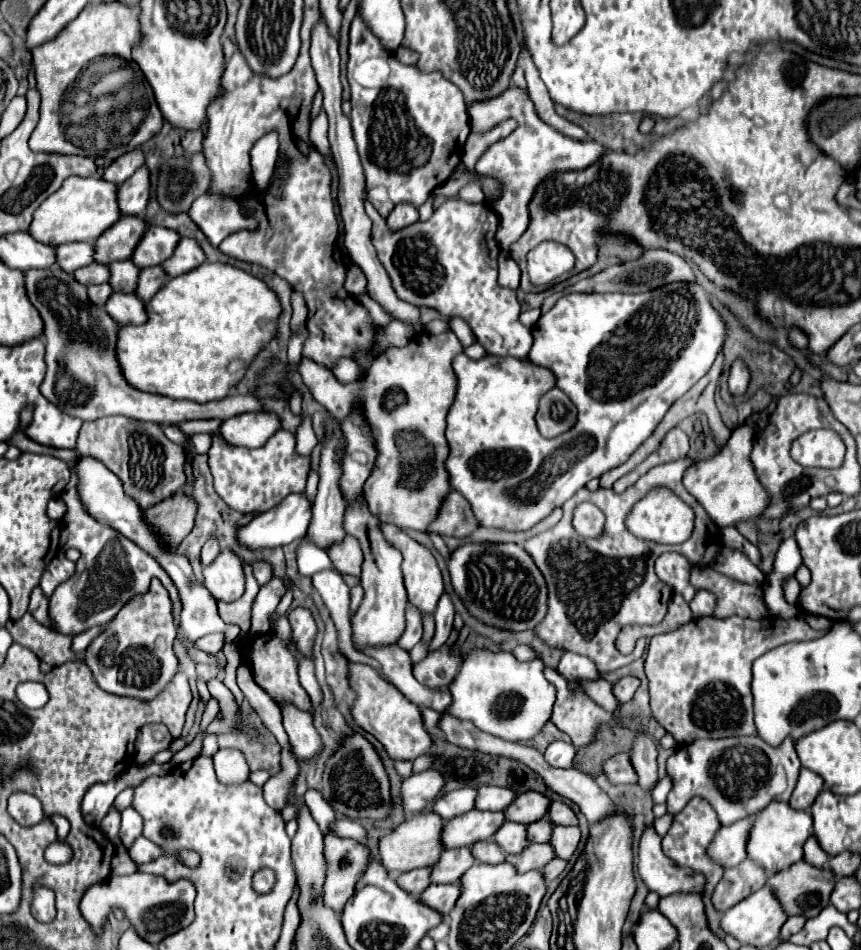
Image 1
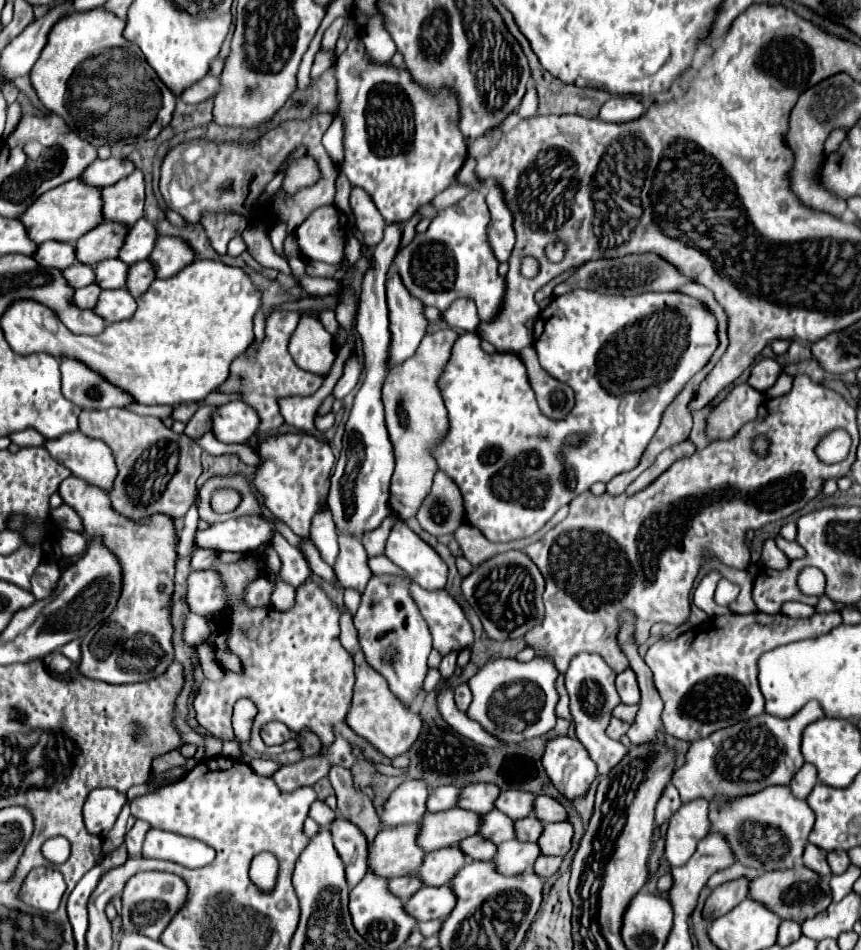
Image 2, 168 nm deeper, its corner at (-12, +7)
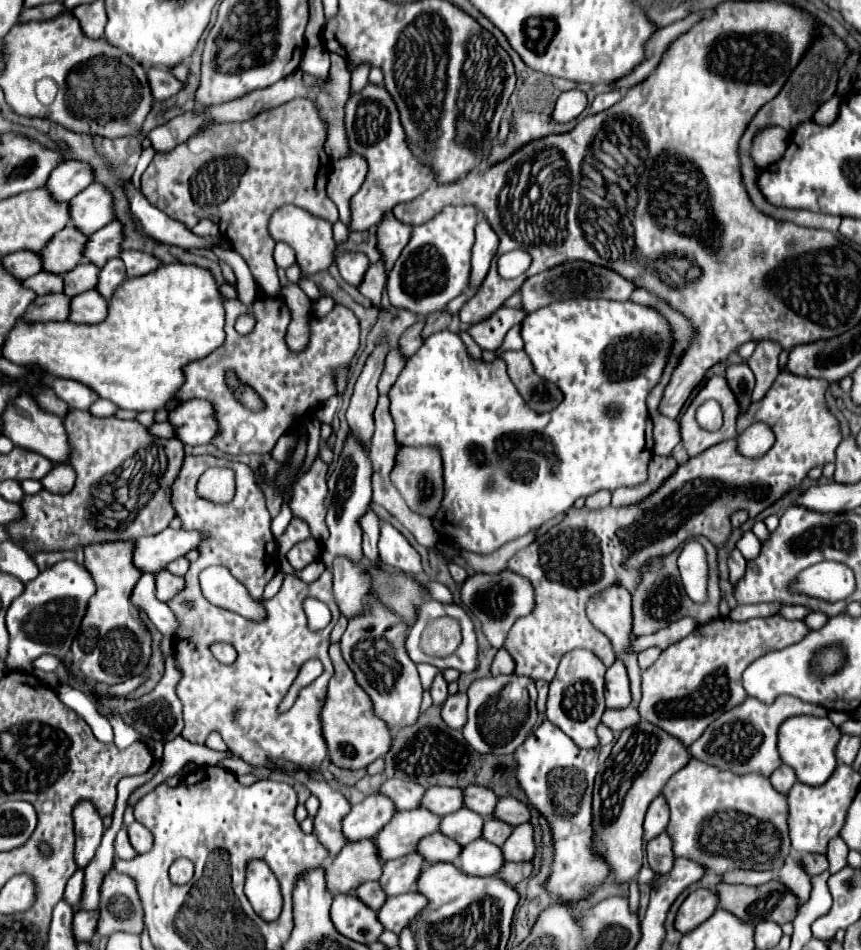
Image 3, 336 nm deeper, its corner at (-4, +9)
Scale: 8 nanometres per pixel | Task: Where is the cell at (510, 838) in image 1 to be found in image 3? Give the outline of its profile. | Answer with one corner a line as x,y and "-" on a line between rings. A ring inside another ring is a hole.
464,807
452,815
442,817
440,833
448,835
450,839
456,839
460,845
468,845
468,843
480,839
482,827
484,827
484,819

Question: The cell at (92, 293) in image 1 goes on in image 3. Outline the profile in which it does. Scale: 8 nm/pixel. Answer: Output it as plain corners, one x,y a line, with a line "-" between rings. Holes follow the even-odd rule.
56,293
56,295
44,295
28,307
24,313
24,319
34,323
34,321
66,321
70,315
70,301
72,297
66,293

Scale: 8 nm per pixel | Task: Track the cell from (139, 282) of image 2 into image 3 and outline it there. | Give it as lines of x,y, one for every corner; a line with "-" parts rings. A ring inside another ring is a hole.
110,259
100,271
100,287
96,287
106,299
114,295
120,283
126,281
126,269
122,259

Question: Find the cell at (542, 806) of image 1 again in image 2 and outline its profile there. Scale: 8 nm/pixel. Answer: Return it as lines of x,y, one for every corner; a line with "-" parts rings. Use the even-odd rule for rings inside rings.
516,789
500,791
500,797
496,799
496,809
512,819
522,819
522,817
530,815
534,799
536,799
536,795
516,791

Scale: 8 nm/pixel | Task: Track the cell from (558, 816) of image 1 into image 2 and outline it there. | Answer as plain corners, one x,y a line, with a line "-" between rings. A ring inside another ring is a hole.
540,795
534,801
534,809
532,813
536,815
536,819
540,819
542,823
554,823
554,821
564,821
566,819
566,809
552,797
548,795

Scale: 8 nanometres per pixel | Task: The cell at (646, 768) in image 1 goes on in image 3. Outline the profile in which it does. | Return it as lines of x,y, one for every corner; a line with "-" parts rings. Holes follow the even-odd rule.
612,587
612,591
604,591
604,595
598,595
592,603
588,603
586,613
588,613
588,619
592,619
594,627
600,629
610,639
616,659
620,659
626,665
628,677
630,677
632,705
638,705
640,697
642,697
642,691
640,691
640,667
638,667
638,659
630,651
630,645
632,645
632,597
630,597
630,593
624,591
624,587

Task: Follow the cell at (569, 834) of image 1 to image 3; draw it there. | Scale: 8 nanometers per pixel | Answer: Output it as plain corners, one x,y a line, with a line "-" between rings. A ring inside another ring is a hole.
522,823
514,827
508,843
502,845
506,861
532,861
536,855
534,829
530,823

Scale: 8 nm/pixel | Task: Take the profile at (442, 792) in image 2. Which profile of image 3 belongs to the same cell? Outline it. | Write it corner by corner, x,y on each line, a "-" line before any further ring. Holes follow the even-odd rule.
388,779
382,787
380,793
384,795
392,795
392,799
396,799
396,809
416,809
422,805
422,797
426,793
426,789
420,783
414,781
402,781
402,779

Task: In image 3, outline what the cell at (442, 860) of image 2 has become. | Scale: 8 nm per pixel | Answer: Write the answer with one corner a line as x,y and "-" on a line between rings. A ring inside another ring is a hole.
420,853
386,861
380,883
388,895
402,895
402,893
414,891
420,871
424,867
426,867
426,859

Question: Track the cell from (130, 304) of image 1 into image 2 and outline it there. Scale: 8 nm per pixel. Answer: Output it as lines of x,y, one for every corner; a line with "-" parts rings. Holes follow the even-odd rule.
126,289
102,291
100,301
94,307
94,313
98,317
104,317
104,321
108,321
108,323
132,317
134,311
136,311
136,301

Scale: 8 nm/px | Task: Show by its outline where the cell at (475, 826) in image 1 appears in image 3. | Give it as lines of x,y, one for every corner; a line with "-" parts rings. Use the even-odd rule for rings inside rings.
422,807
416,811
398,811
374,841
380,857
384,861
390,861
414,853
420,839
436,831
440,831
440,817

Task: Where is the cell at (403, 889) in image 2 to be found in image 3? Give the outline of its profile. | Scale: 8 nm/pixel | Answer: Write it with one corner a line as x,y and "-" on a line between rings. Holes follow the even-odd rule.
378,881
362,883
354,893
360,899
364,899
364,903
368,903
368,907
372,907
372,909
380,909
384,905
384,901
388,899
388,895
384,893
384,889
382,889
382,885

